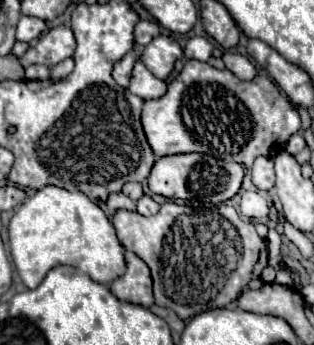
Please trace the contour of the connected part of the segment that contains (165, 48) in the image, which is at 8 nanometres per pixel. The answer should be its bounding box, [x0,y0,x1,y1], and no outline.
[140,35,182,79]

